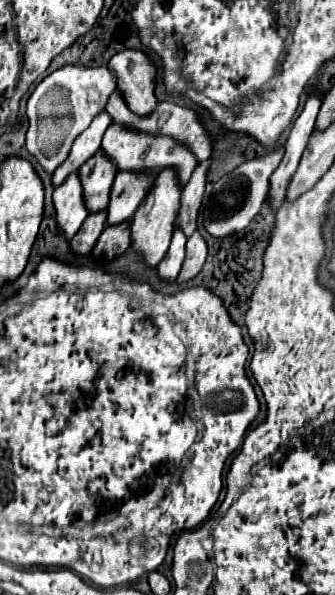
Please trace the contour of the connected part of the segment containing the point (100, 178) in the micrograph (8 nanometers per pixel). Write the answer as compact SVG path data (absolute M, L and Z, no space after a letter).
M102 149L80 167L80 179L84 187L84 201L90 213L102 211L108 207L110 187L114 183L114 163L102 155Z

